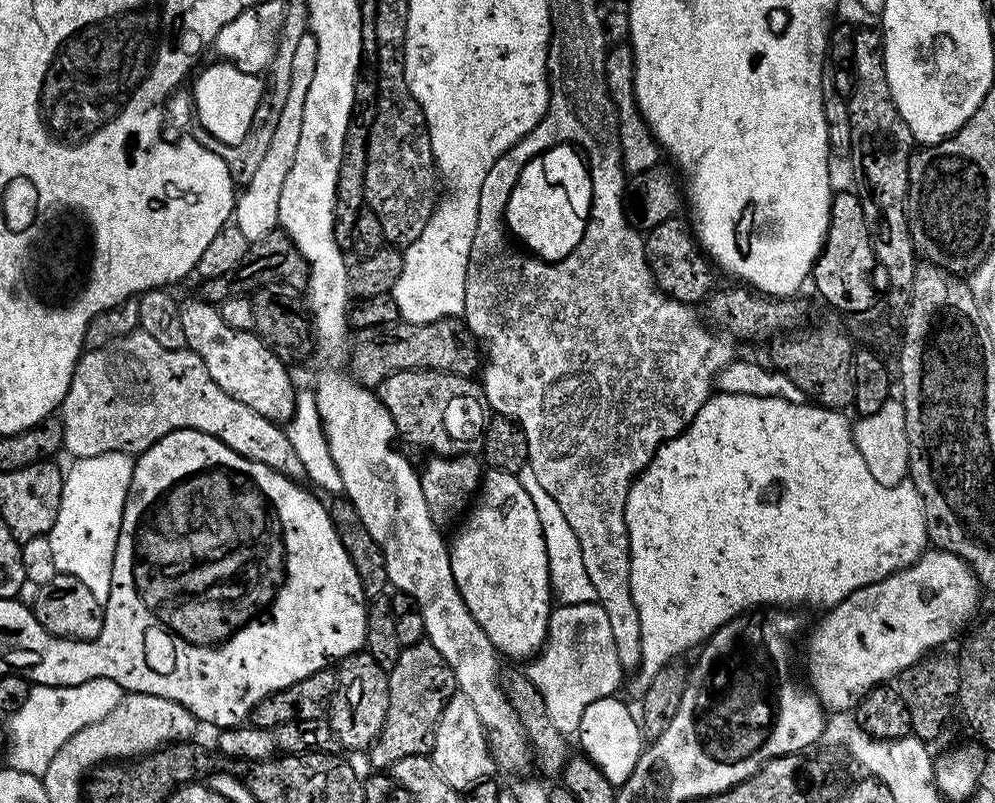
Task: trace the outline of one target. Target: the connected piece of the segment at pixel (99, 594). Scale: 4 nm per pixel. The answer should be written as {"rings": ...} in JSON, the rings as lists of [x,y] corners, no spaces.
{"rings":[[[107,452],[94,454],[94,458],[73,459],[72,469],[64,472],[62,502],[58,506],[58,518],[47,534],[54,566],[57,573],[78,578],[101,602],[108,599],[110,582],[114,570],[114,550],[118,546],[118,534],[122,526],[124,499],[128,497],[128,487],[132,477],[133,457],[127,452]]]}

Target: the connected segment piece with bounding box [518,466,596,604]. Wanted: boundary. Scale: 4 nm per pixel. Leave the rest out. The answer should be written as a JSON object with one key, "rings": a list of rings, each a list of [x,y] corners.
{"rings":[[[531,466],[521,468],[518,475],[526,494],[530,494],[530,499],[534,502],[534,510],[538,510],[538,522],[542,522],[542,534],[546,538],[548,577],[552,583],[553,597],[562,604],[596,603],[594,585],[590,583],[590,578],[586,575],[586,566],[582,562],[582,546],[578,546],[578,537],[574,530],[570,530],[570,522],[566,522],[566,514],[562,514],[558,502],[554,502],[554,498],[546,494],[546,489],[538,483]]]}

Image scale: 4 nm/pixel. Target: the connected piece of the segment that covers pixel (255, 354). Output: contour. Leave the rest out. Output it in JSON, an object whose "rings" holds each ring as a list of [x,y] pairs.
{"rings":[[[203,298],[184,300],[180,305],[182,330],[186,330],[186,347],[188,351],[198,354],[210,370],[210,378],[238,402],[250,406],[267,420],[287,422],[291,420],[296,409],[297,385],[292,385],[292,376],[288,373],[289,365],[281,360],[255,331],[234,330],[222,322],[219,307],[209,304]]]}

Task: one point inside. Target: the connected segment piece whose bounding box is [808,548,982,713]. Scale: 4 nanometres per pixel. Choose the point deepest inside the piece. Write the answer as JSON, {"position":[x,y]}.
{"position":[883,628]}

